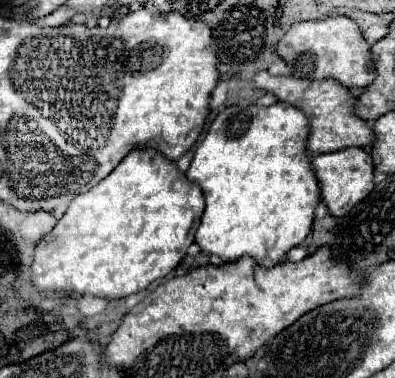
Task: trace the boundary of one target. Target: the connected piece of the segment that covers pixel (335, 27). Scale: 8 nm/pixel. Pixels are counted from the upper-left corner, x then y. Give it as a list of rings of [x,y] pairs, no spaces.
[[[347,16],[295,22],[279,40],[277,54],[293,68],[295,78],[333,78],[347,88],[365,88],[369,82],[373,82],[373,60],[369,58],[369,44],[363,40],[357,24]]]

